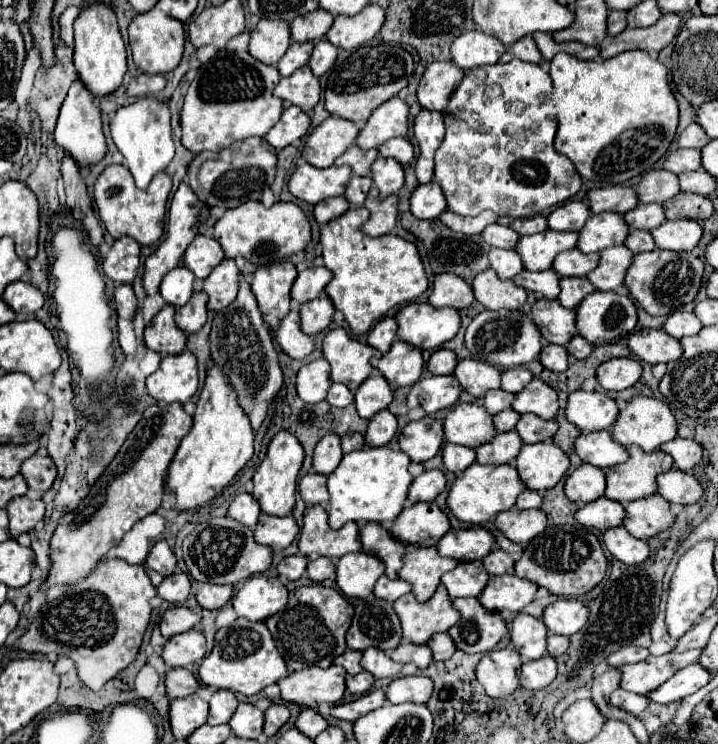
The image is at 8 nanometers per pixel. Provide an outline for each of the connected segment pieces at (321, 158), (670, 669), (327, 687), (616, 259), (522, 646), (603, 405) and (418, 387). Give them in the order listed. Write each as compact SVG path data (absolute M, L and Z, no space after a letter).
M327 117L313 129L303 147L303 157L313 167L331 167L333 161L355 143L359 125L341 117Z
M693 649L685 653L665 653L649 655L641 663L631 663L621 667L621 689L645 695L659 685L663 685L675 671L699 661L702 649Z
M331 665L329 669L309 667L277 681L281 699L303 707L319 707L321 703L337 703L345 693L345 669Z
M625 245L609 247L599 253L599 265L587 275L587 279L599 291L613 291L623 285L623 277L631 259L633 259L633 253L629 253Z
M517 615L511 623L511 643L525 659L539 659L547 655L547 627L541 619L531 615Z
M573 391L565 407L567 419L581 429L581 433L609 429L619 415L617 403L599 391Z
M453 375L423 377L411 387L411 391L407 395L407 407L415 409L417 405L421 405L423 411L427 415L431 415L431 413L437 413L441 409L455 405L461 391L463 389Z

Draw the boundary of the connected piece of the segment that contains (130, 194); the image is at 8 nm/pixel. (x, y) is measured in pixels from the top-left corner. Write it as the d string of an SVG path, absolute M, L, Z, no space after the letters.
M107 165L97 179L95 193L93 193L107 233L113 239L119 239L123 235L135 237L135 241L139 245L157 243L159 237L163 235L165 207L167 207L167 197L171 193L171 187L173 187L171 177L161 171L161 173L157 173L157 177L153 177L153 181L149 183L147 189L137 189L137 185L133 183L133 177L125 165Z

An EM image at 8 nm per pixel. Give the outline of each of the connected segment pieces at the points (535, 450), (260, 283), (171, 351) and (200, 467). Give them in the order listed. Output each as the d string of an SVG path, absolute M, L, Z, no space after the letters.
M533 443L523 445L515 467L527 489L547 491L559 483L569 469L569 457L555 443Z
M277 263L277 265L259 265L253 273L251 291L257 299L257 307L271 329L277 329L279 321L289 313L289 291L297 277L297 269L293 263Z
M165 305L145 327L145 345L161 355L175 355L185 349L187 335L173 321L175 307Z
M209 359L205 385L193 415L193 427L181 441L167 473L167 487L177 493L175 509L193 511L203 507L209 499L223 491L223 487L243 469L251 455L253 427L249 425L249 417L245 417L245 411L241 409L223 369Z

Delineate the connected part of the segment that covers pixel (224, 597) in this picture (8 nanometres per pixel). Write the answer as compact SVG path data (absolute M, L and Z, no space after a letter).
M203 583L201 589L195 593L195 597L203 609L221 609L233 597L233 587Z

